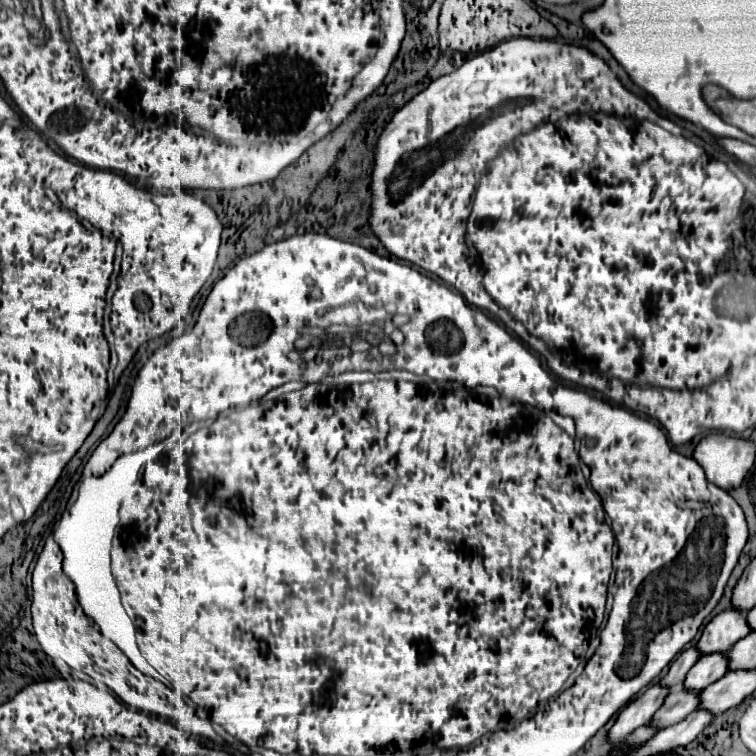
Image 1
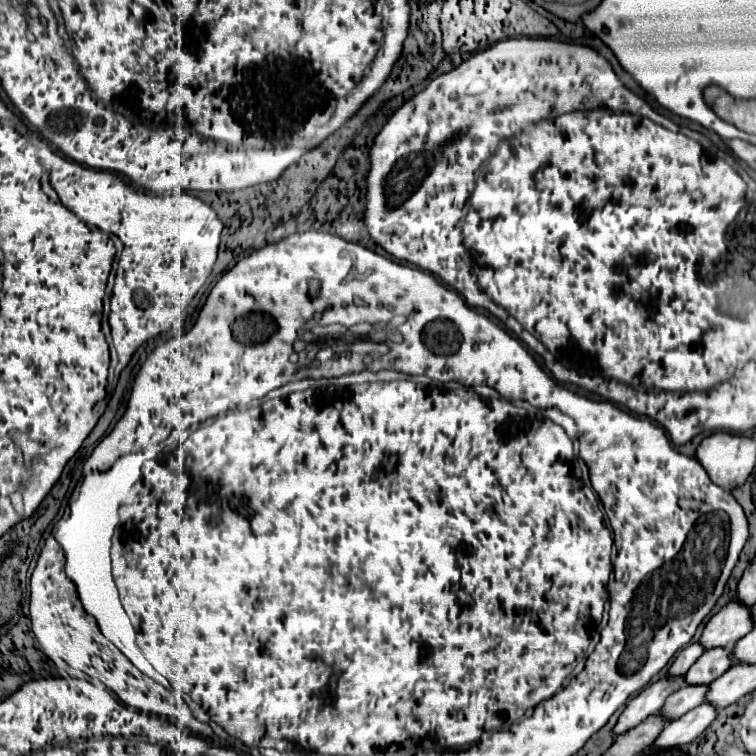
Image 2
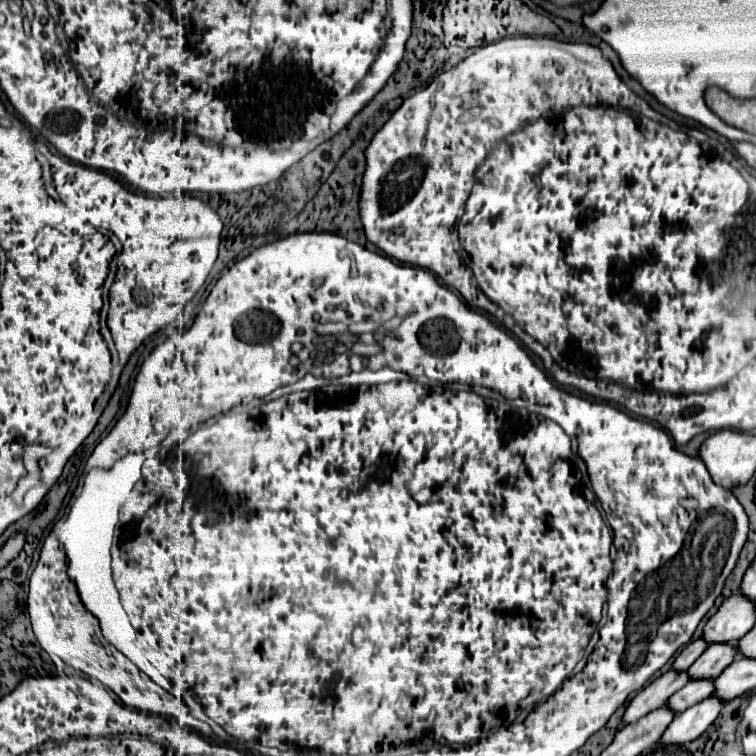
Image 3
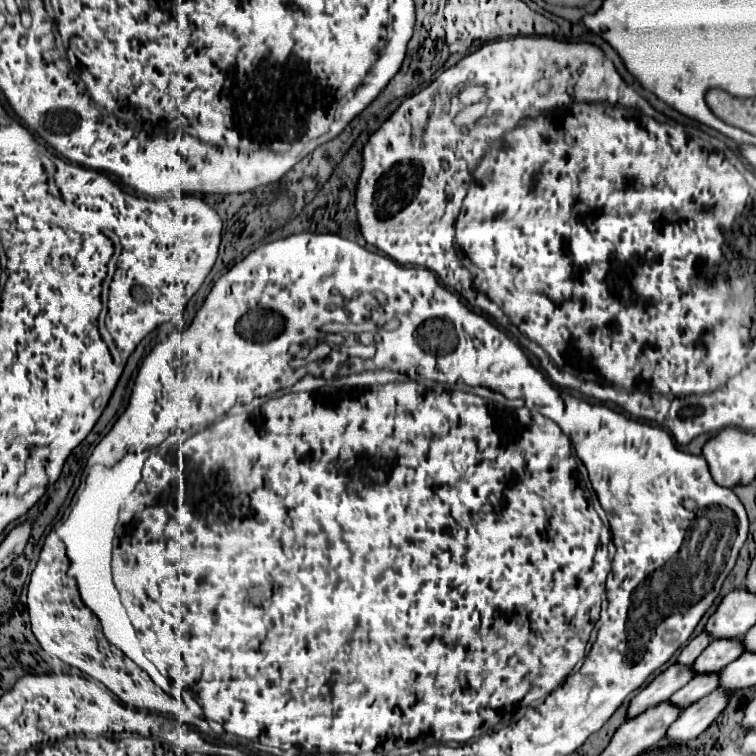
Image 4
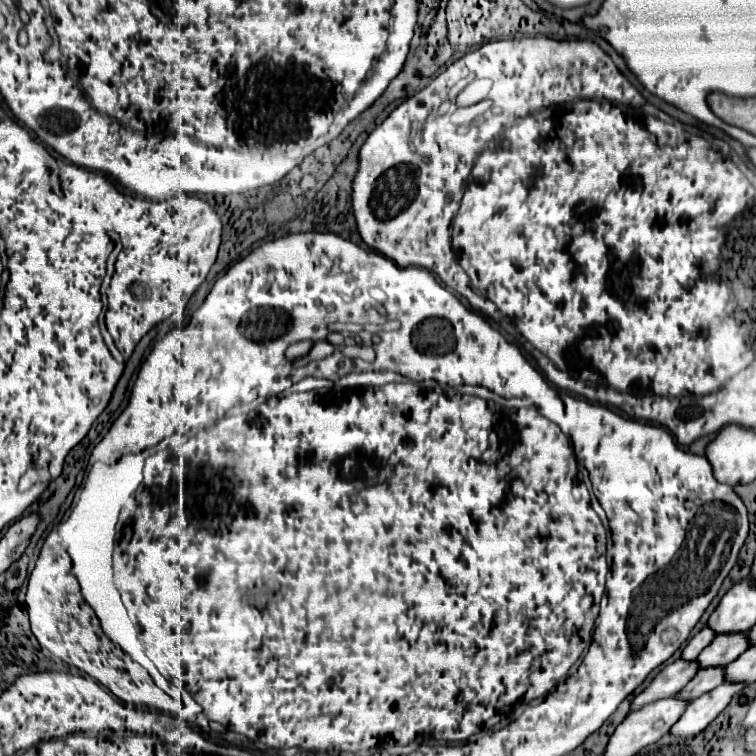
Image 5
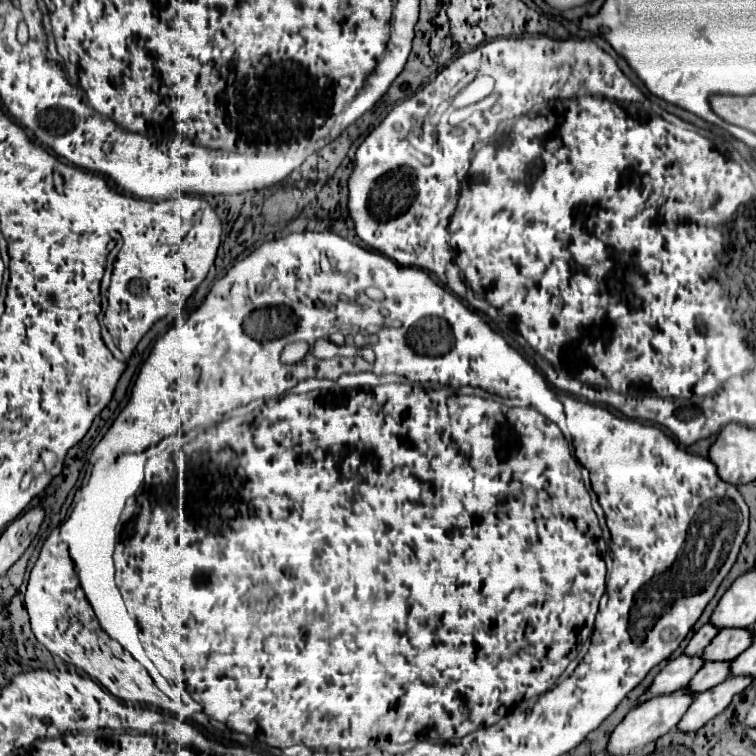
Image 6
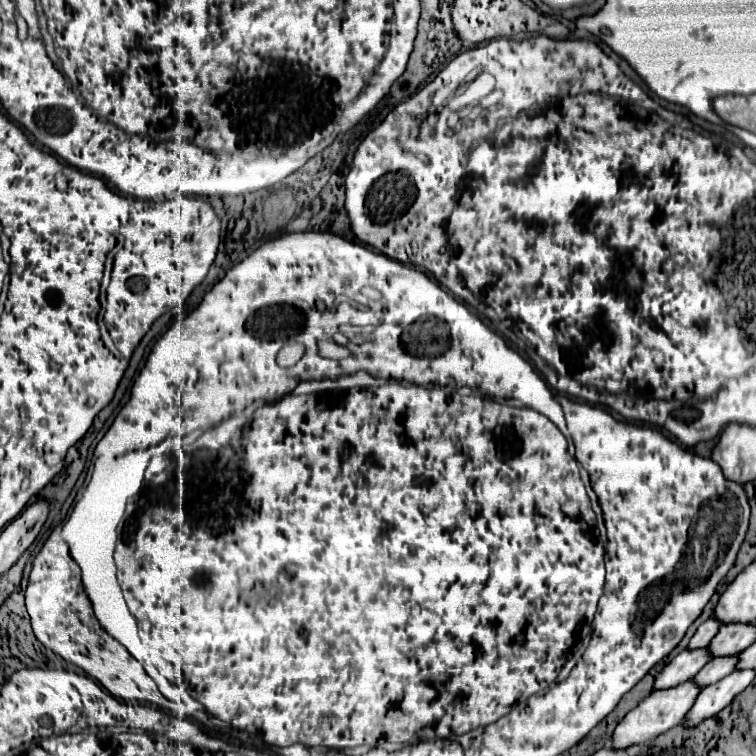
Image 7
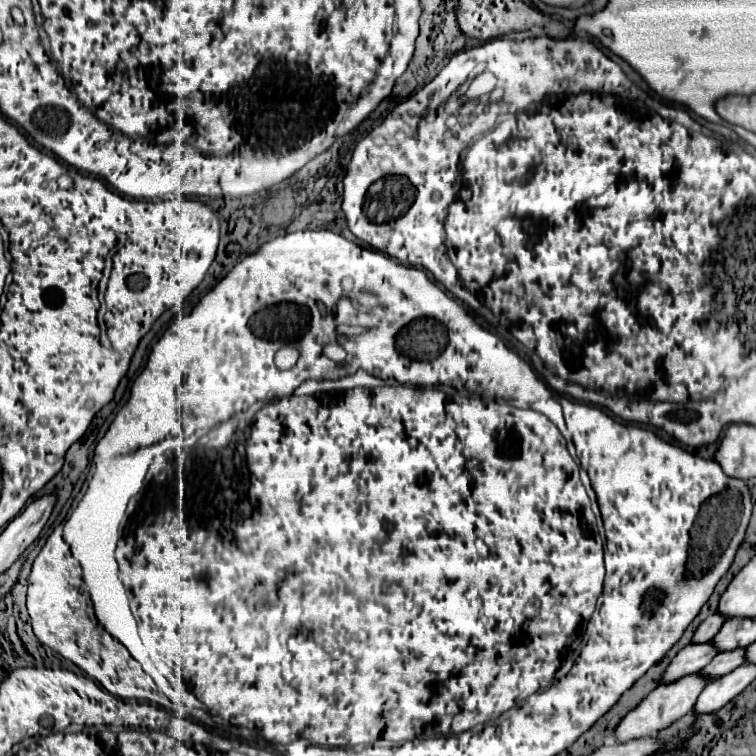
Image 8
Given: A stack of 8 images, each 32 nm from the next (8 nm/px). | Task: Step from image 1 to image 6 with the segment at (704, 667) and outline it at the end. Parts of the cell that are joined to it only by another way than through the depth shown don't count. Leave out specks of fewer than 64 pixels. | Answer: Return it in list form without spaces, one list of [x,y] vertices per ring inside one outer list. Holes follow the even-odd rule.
[[[732,628],[718,632],[714,640],[702,650],[700,658],[704,662],[730,662],[736,660],[752,644],[752,634],[742,628]]]

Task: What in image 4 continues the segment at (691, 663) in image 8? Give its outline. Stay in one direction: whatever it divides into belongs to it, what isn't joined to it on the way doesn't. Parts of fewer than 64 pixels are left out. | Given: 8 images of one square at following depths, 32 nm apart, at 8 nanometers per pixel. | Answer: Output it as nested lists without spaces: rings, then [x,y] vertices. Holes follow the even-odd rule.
[[[672,664],[668,670],[658,674],[646,688],[642,688],[628,706],[626,718],[636,718],[638,714],[646,712],[648,708],[658,706],[664,700],[670,700],[670,696],[680,690],[688,680],[692,678],[690,668],[678,668],[678,664]]]

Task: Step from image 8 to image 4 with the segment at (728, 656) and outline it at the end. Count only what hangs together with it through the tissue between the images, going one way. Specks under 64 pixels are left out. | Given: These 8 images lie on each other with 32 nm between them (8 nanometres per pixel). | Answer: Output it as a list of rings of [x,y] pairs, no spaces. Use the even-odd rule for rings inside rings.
[[[694,676],[684,688],[680,688],[676,694],[670,696],[670,702],[676,708],[684,710],[690,704],[698,702],[700,698],[708,696],[716,688],[718,688],[718,676]]]

